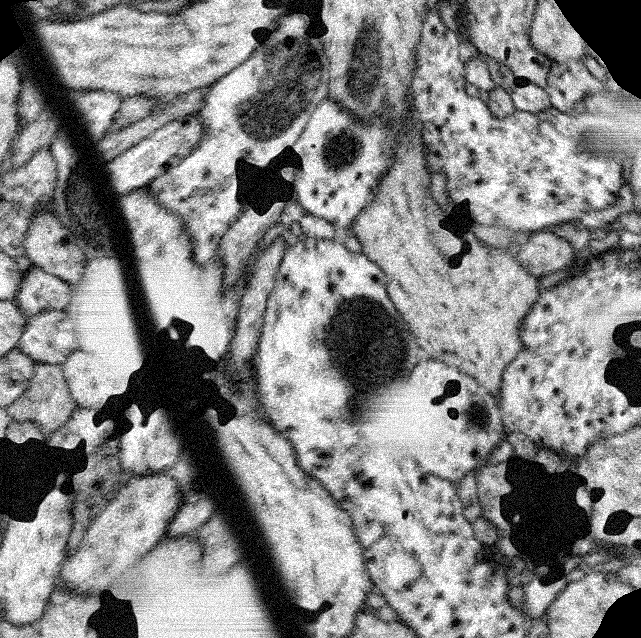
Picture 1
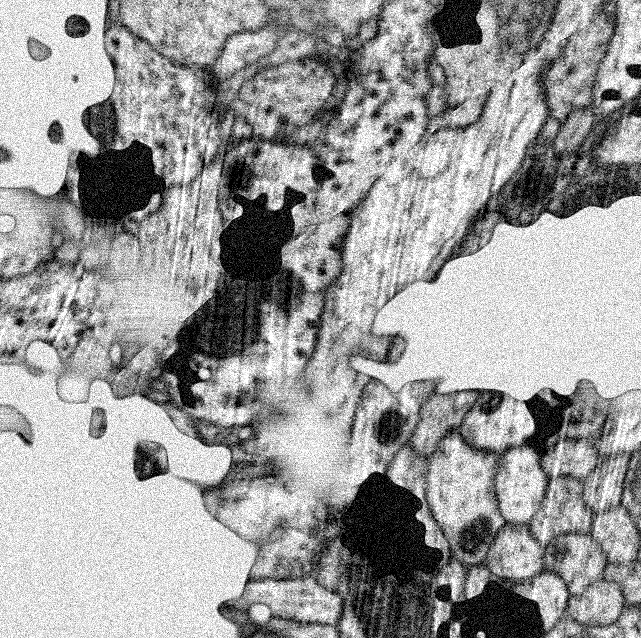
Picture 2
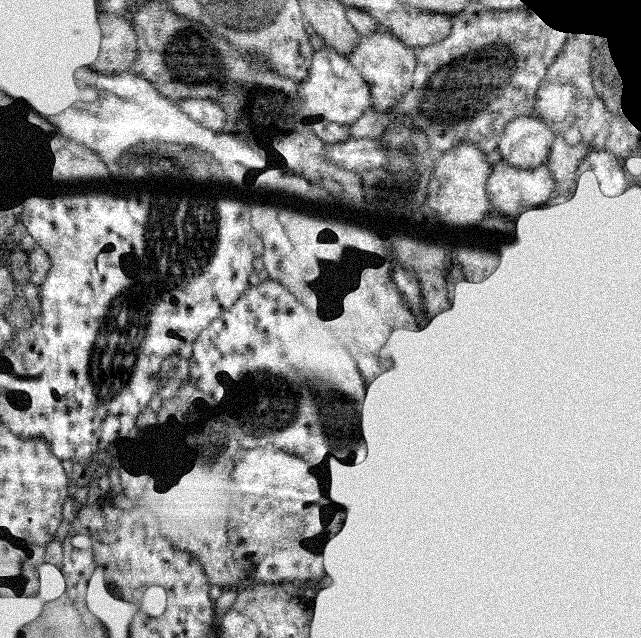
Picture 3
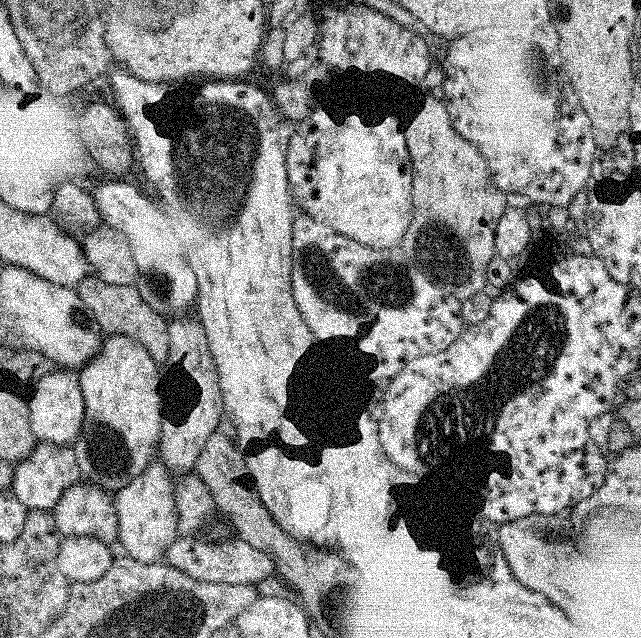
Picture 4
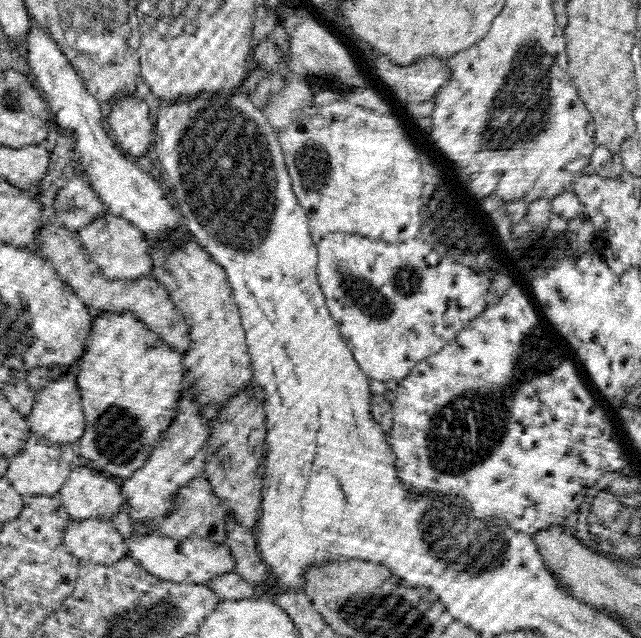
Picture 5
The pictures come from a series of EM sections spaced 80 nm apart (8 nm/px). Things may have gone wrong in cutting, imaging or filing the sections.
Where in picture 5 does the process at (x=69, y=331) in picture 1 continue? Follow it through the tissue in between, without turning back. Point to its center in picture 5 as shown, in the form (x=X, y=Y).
(x=38, y=471)

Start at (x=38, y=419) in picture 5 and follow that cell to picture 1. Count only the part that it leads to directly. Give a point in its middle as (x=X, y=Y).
(x=98, y=380)

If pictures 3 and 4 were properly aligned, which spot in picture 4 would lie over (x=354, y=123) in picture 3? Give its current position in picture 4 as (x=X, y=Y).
(x=267, y=596)

